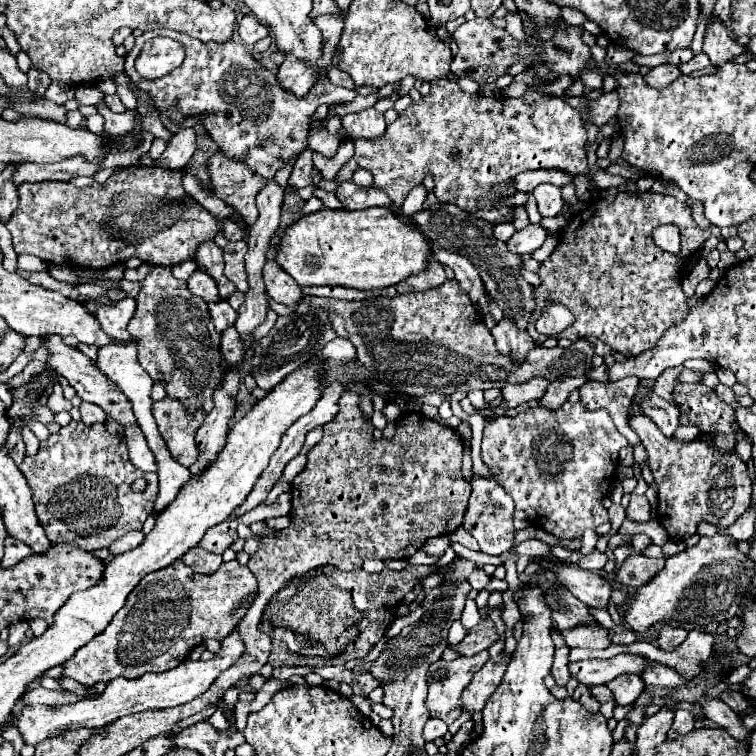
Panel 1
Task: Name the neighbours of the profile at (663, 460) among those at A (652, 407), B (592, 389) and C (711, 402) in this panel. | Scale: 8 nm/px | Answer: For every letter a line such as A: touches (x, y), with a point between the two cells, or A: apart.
A: touches (650, 418)
B: touches (635, 432)
C: touches (712, 446)

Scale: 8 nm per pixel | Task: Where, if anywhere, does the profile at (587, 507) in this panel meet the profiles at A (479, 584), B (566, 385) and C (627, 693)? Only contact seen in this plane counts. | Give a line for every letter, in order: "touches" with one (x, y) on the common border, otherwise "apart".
A: apart
B: touches (550, 408)
C: apart

